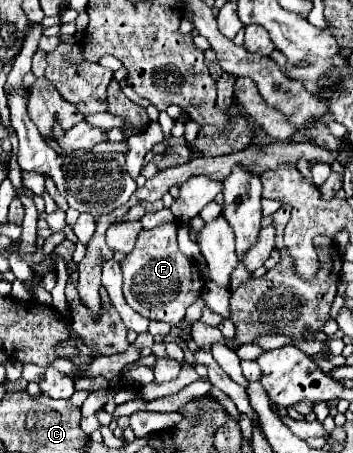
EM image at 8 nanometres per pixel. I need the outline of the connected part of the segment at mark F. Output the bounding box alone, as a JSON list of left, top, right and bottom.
[121,222,203,326]

